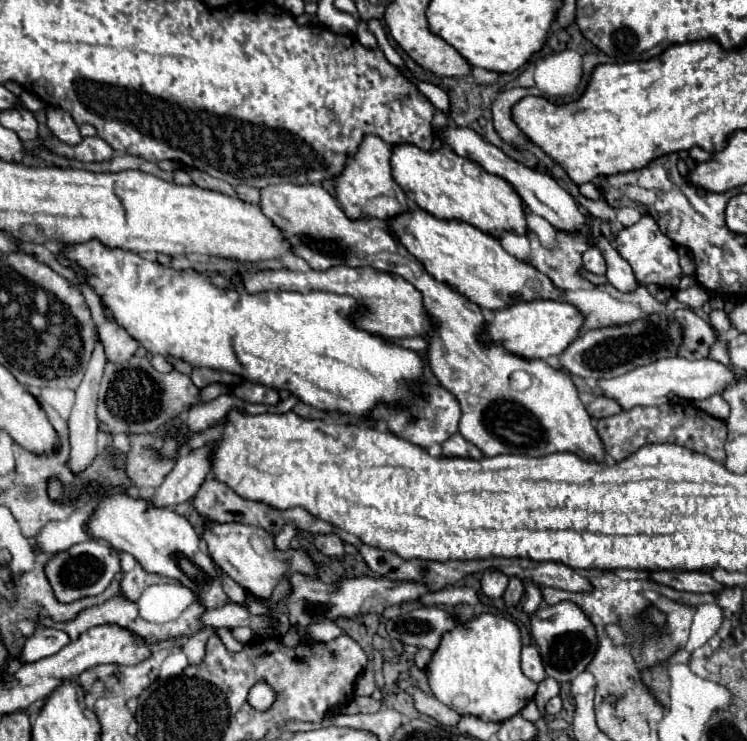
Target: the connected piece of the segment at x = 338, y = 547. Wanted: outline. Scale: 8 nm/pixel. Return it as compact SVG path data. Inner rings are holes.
M315 536L315 548L331 558L343 556L343 542L339 536Z

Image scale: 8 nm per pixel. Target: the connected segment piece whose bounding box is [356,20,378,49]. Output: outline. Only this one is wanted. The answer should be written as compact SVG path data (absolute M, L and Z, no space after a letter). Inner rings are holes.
M359 20L356 35L357 35L357 39L359 40L359 42L363 46L365 46L367 48L371 48L371 49L377 49L378 48L376 38L373 36L373 34L371 34L368 31L367 22L365 22L364 20Z

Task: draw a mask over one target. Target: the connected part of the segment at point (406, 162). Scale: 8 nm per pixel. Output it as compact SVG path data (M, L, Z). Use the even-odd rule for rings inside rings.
M395 144L391 146L389 160L393 180L403 188L405 196L425 212L441 218L449 216L449 220L453 220L453 216L457 216L457 220L469 220L469 224L489 234L501 234L507 230L527 232L525 212L517 192L513 192L505 180L483 168L479 168L479 176L467 176L463 172L465 158L457 156L449 146L423 150L415 144Z

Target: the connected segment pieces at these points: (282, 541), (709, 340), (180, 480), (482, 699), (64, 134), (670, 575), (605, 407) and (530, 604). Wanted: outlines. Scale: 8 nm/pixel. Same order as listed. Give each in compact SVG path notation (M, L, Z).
M287 524L277 536L275 536L275 546L277 550L289 550L289 544L293 540L293 536L297 534L297 528L293 528L293 524Z
M691 308L675 310L675 318L685 328L685 344L681 346L679 356L689 358L689 360L707 358L709 348L715 342L715 332L709 326L709 322L699 318Z
M183 452L175 468L163 480L159 490L149 498L149 506L173 508L197 494L209 474L209 460L201 452Z
M481 614L447 632L425 668L431 692L437 700L461 716L477 716L485 722L505 722L533 700L537 684L521 672L521 634L503 616Z
M49 108L47 110L47 126L61 142L65 142L69 146L75 146L83 140L75 120L69 116L69 112L65 112L61 108Z
M651 572L649 578L665 586L671 586L675 590L687 590L687 592L715 594L725 588L723 584L719 584L709 574L703 574L703 572Z
M597 396L593 402L589 402L587 412L589 412L589 416L593 416L595 420L599 420L599 418L607 418L607 416L613 416L613 414L621 412L621 406L619 406L619 402L613 400L613 398Z
M527 582L527 584L525 584L525 594L523 594L523 598L521 598L523 612L531 616L531 614L539 608L541 600L543 600L543 596L541 596L539 586L535 586L535 584L529 584L529 582Z

